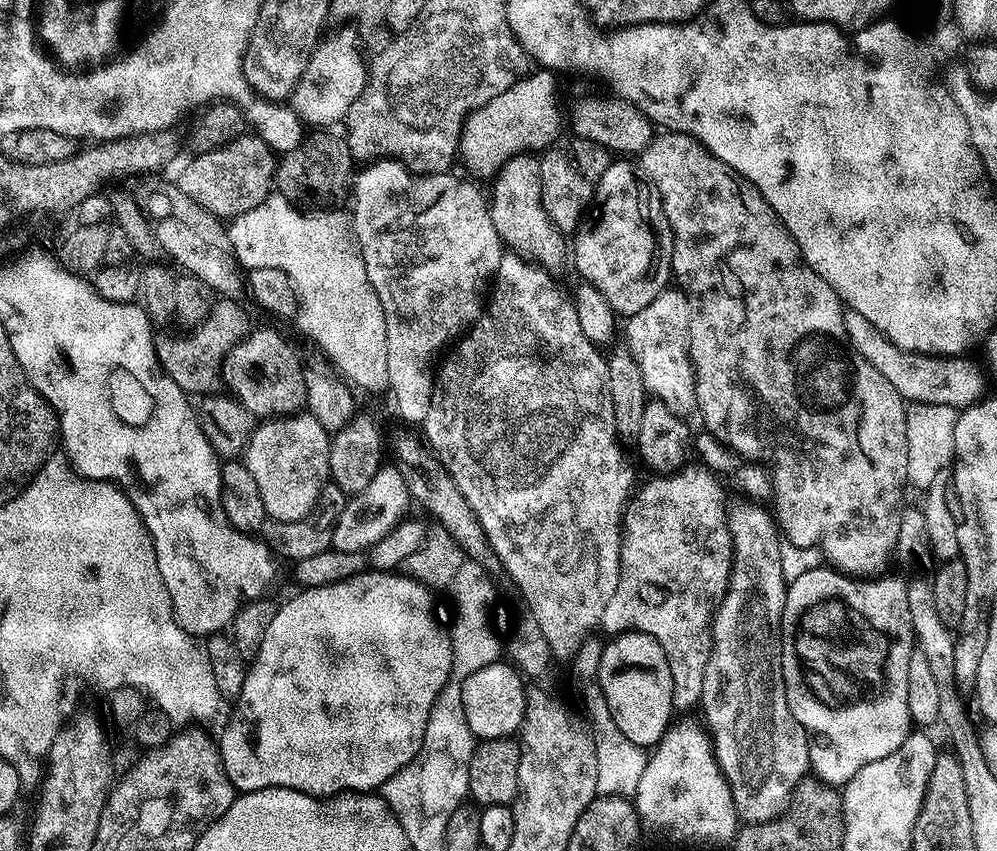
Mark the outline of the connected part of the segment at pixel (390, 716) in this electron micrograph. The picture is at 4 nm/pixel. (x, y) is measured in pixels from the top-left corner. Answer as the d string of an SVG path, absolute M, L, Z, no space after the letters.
M367 570L330 585L304 588L298 592L297 596L290 597L284 605L281 603L277 607L274 618L270 618L270 626L266 626L258 654L247 665L241 694L234 700L236 709L228 725L221 730L220 740L218 736L220 761L240 794L267 788L293 788L317 798L375 793L383 789L384 783L394 778L394 774L401 772L422 746L432 707L452 678L452 637L449 629L436 621L436 612L432 609L433 593L427 586L396 570Z

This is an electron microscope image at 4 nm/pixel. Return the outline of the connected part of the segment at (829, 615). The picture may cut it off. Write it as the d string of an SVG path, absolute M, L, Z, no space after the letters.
M832 566L806 570L787 585L784 594L780 653L790 714L794 714L804 731L810 734L808 762L811 771L833 786L845 785L864 766L893 754L914 728L908 712L908 675L914 647L908 601L910 589L898 577L888 575L877 575L868 588L868 596L876 603L877 610L888 611L888 616L856 616L853 620L843 620L840 615L844 608L828 600L828 588L848 588L854 580Z

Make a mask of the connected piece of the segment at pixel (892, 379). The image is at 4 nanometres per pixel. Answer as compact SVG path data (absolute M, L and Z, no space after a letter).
M849 311L844 317L844 335L850 347L874 370L878 370L878 374L882 374L882 378L886 378L886 382L890 382L890 386L894 386L894 390L898 390L905 401L913 404L941 404L963 410L981 399L980 380L970 365L963 364L963 359L929 358L903 352L877 328L870 326L862 314L854 311Z

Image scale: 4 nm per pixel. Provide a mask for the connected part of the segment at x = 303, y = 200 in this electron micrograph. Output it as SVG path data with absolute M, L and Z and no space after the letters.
M320 132L317 136L309 135L298 146L294 146L289 152L283 153L279 157L278 167L276 170L275 187L279 195L284 196L293 204L304 210L332 210L344 199L349 199L350 185L354 180L354 161L352 159L352 149L349 141L339 140L336 136L327 136L326 133Z

